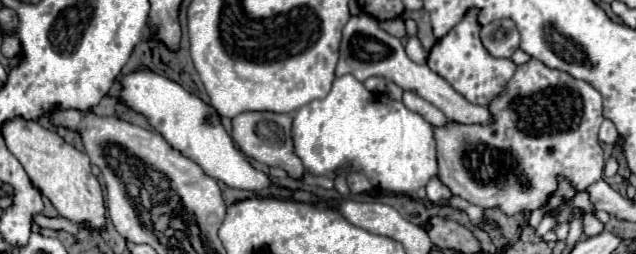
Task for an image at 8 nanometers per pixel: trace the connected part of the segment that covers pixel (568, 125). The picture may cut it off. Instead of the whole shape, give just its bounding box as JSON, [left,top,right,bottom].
[434,58,604,238]

